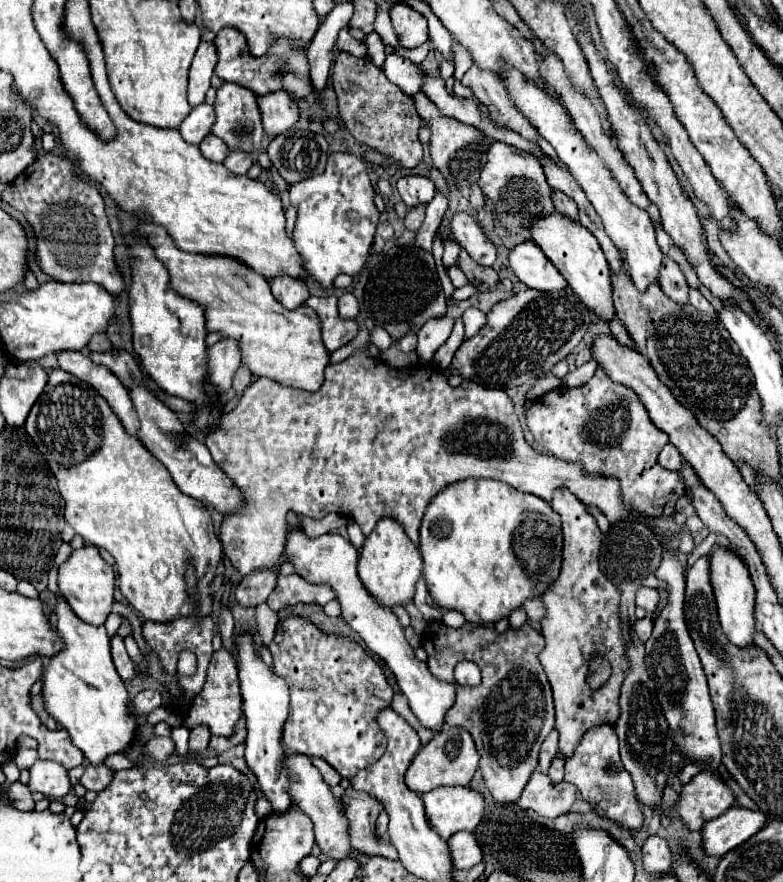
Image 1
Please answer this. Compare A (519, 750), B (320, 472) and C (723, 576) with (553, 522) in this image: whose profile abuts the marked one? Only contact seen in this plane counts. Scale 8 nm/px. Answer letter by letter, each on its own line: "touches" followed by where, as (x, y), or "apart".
A: touches (479, 625)
B: touches (472, 479)
C: apart

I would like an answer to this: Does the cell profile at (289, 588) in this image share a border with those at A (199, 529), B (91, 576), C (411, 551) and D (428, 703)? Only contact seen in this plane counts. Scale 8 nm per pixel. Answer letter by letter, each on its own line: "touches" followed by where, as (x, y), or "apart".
A: apart
B: apart
C: apart
D: touches (315, 585)

